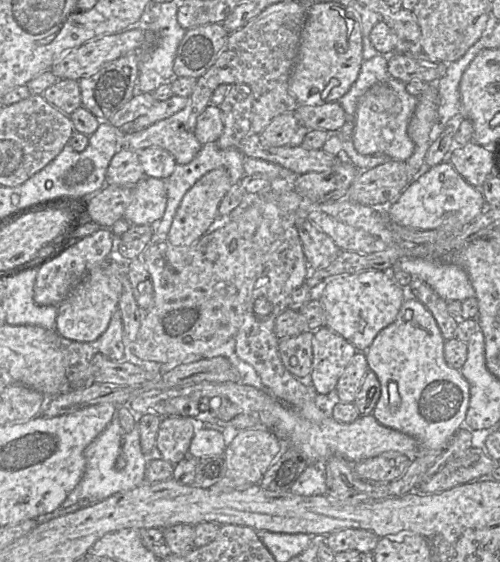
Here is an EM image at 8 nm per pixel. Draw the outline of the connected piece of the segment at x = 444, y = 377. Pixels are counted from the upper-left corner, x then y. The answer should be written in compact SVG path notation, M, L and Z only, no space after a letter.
M407 296L396 320L381 330L364 352L369 370L376 374L381 385L379 400L371 414L383 426L415 438L419 454L441 454L457 431L465 426L470 385L460 370L447 364L444 358L445 341L429 310L419 300Z

